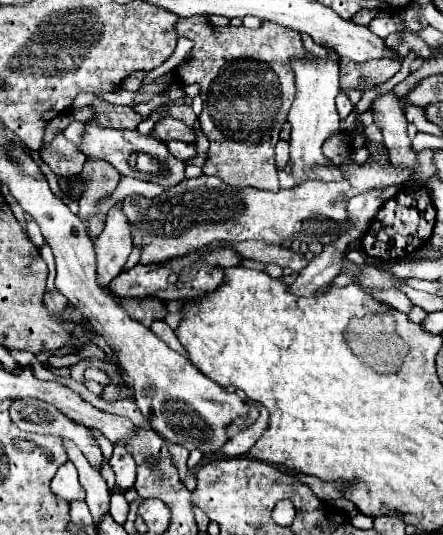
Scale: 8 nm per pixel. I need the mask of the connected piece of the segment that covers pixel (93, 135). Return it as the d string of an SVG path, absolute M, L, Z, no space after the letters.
M90 119L84 123L82 141L78 145L78 151L86 157L104 159L110 161L122 175L132 175L136 167L132 169L130 159L138 153L148 153L158 159L164 159L168 155L168 149L162 141L156 141L148 135L138 133L136 129L114 129L104 127L98 121Z

